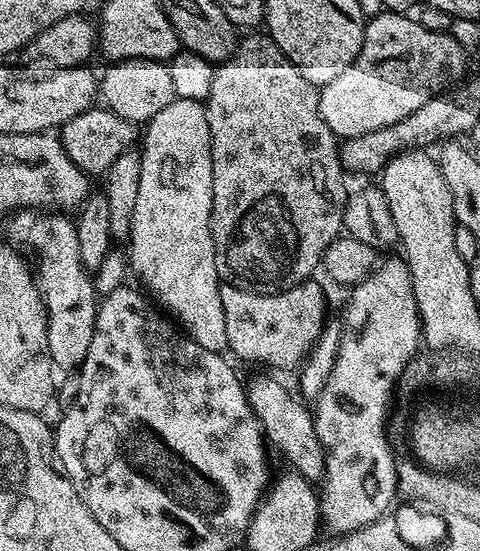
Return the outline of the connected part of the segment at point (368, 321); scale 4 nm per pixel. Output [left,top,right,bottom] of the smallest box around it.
[313,254,421,534]

